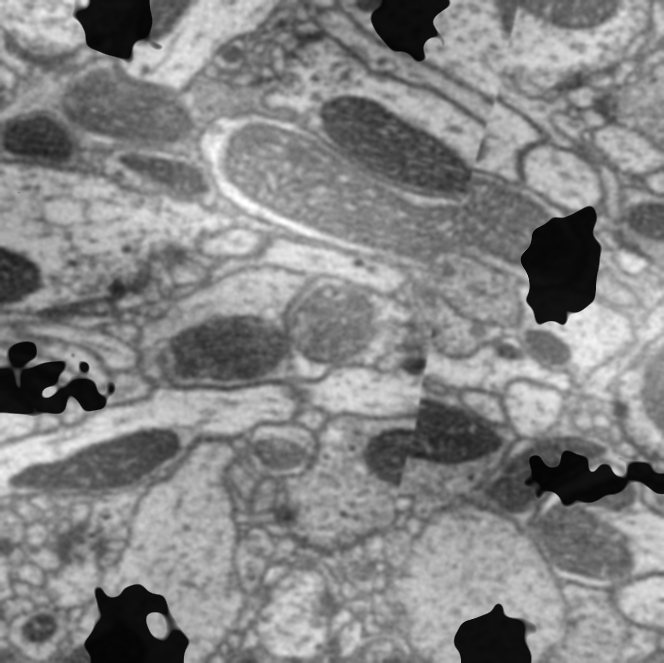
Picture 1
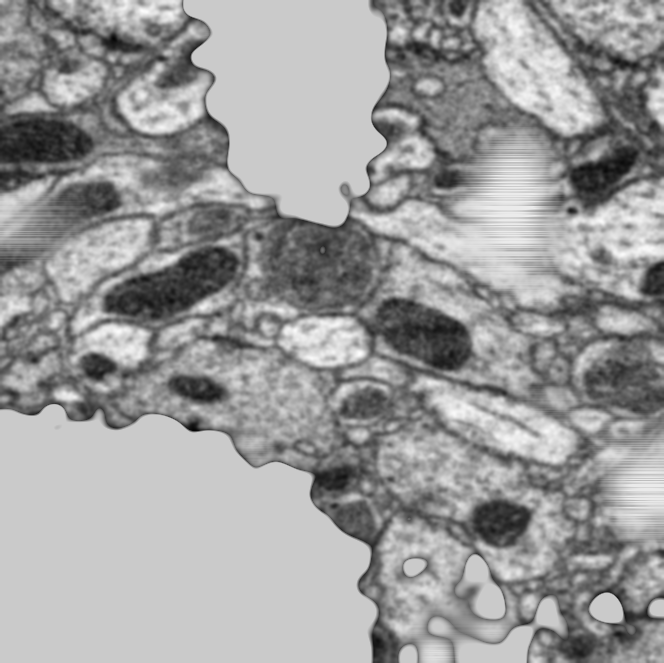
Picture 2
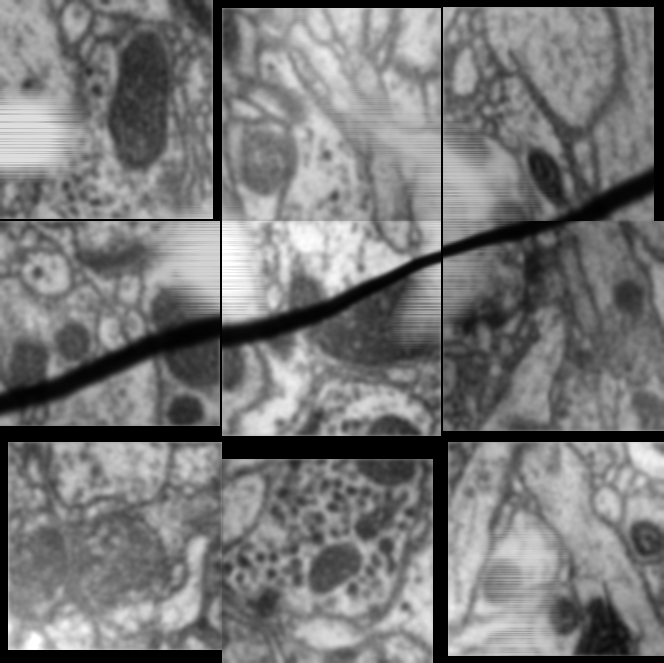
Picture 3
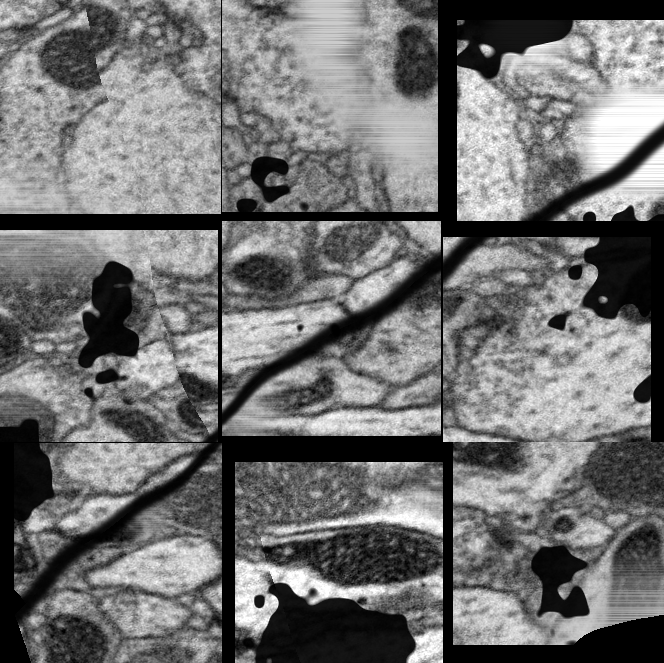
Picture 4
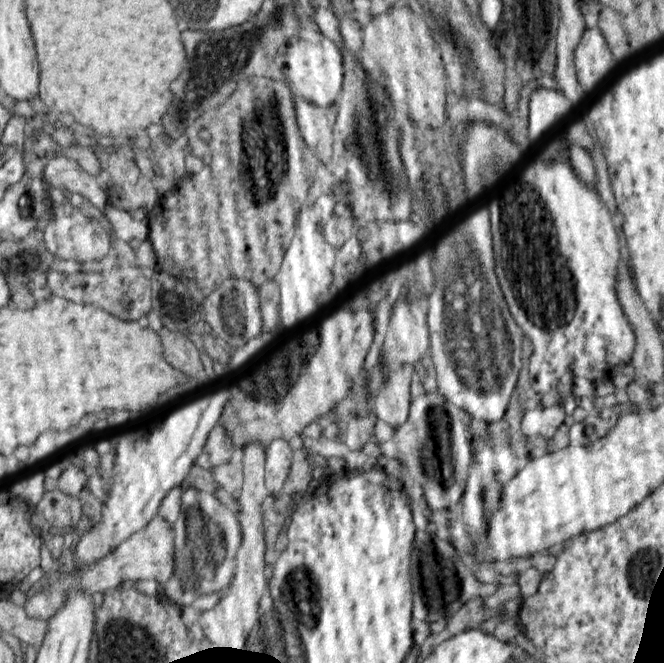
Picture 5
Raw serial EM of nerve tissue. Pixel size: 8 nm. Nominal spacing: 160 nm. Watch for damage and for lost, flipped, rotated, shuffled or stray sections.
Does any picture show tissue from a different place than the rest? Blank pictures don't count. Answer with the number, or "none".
3

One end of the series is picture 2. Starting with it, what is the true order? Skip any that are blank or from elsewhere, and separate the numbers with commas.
2, 5, 1, 4

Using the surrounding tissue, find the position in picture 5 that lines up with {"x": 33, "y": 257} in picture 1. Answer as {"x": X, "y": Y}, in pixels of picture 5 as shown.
{"x": 328, "y": 565}

